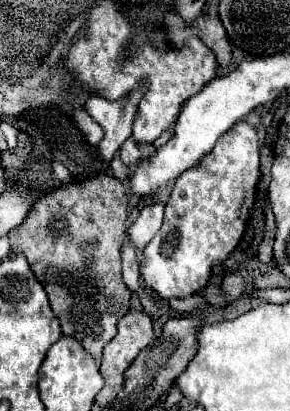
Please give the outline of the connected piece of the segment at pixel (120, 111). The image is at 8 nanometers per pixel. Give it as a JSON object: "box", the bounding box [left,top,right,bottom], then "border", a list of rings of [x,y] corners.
{"box":[85,90,141,168],"border":[[[141,90],[121,98],[119,102],[103,102],[103,98],[87,98],[85,110],[105,130],[105,138],[99,142],[99,160],[107,168],[119,146],[131,136],[131,122],[135,108],[141,100]]]}

